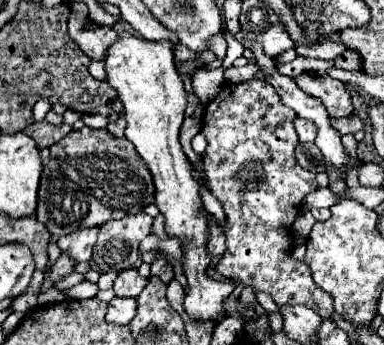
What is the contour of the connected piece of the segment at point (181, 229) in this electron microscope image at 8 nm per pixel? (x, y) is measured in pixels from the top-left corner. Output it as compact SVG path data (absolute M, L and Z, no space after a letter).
M128 30L118 34L118 40L106 50L104 56L106 82L118 92L124 104L126 116L126 138L134 144L146 166L154 176L156 206L166 218L166 232L182 240L184 248L184 272L190 284L190 292L184 298L186 312L196 320L218 320L224 316L222 300L234 290L230 282L212 280L206 276L210 254L206 252L208 242L208 218L202 214L204 206L200 200L200 186L190 174L192 166L180 146L180 126L184 122L186 92L182 78L174 66L174 44L172 42L150 42Z

